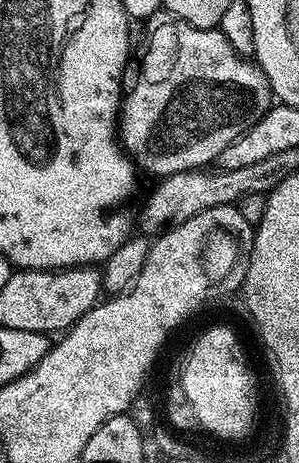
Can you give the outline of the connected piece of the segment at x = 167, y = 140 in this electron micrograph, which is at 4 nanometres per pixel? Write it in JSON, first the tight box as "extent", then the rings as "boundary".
{"extent":[119,18,271,178],"boundary":[[[165,18],[149,32],[137,85],[124,93],[119,109],[119,144],[142,173],[164,178],[176,172],[204,169],[220,161],[223,150],[268,112],[271,93],[256,63],[238,55],[217,28],[192,28],[176,18]]]}

